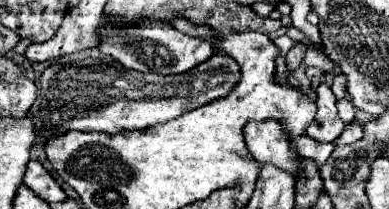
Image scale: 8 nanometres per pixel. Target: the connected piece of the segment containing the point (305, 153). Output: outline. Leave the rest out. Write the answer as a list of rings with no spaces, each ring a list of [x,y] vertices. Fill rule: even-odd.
[[[299,135],[299,137],[295,137],[295,139],[293,139],[293,145],[297,147],[297,153],[299,153],[301,157],[315,159],[317,165],[323,165],[323,163],[329,159],[331,151],[335,149],[333,143],[321,143],[321,141],[317,141],[317,139],[311,139],[309,135]]]

